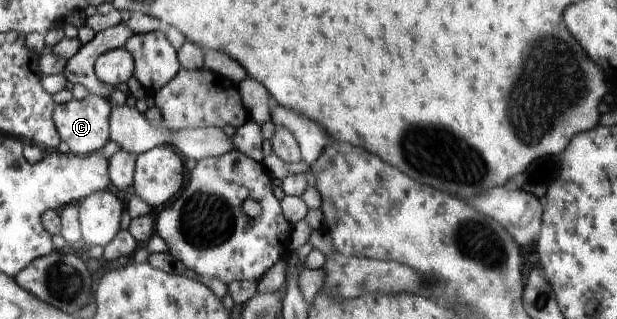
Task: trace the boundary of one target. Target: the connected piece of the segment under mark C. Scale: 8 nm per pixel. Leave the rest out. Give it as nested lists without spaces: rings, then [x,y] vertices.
[[[89,94],[85,99],[71,99],[70,101],[57,104],[53,111],[54,126],[66,142],[74,155],[92,155],[108,144],[109,124],[113,108],[106,102],[105,98]]]

